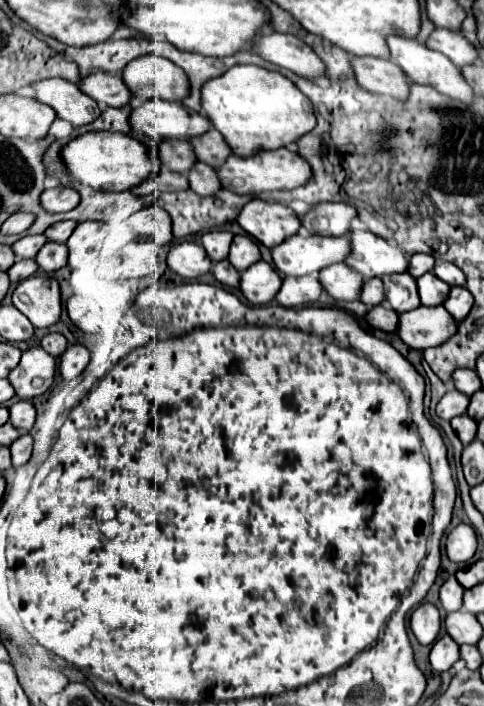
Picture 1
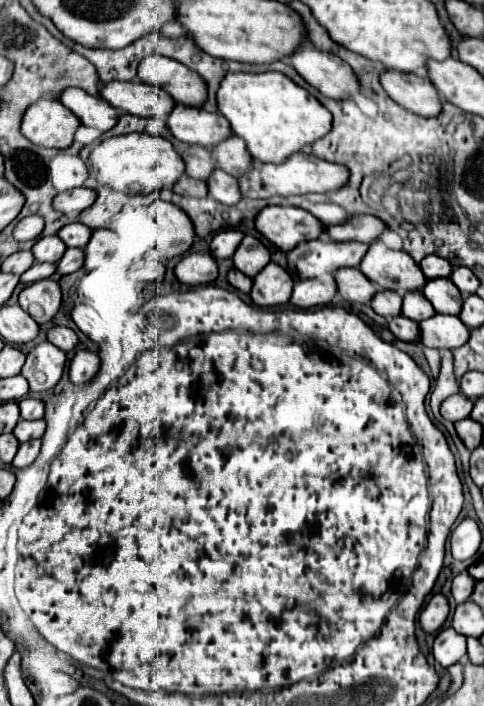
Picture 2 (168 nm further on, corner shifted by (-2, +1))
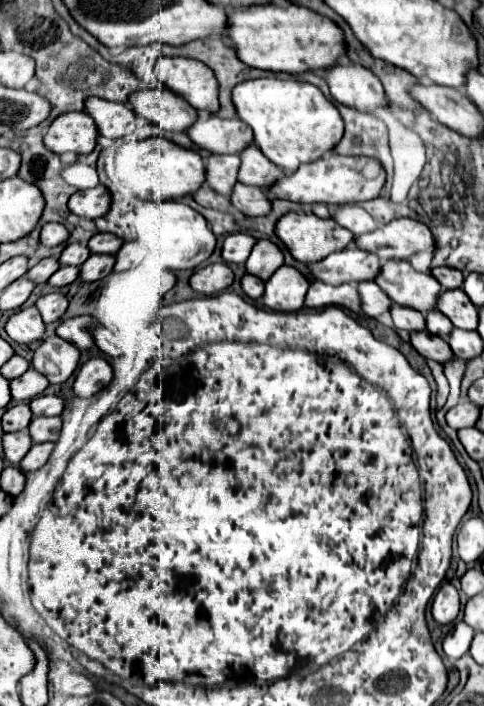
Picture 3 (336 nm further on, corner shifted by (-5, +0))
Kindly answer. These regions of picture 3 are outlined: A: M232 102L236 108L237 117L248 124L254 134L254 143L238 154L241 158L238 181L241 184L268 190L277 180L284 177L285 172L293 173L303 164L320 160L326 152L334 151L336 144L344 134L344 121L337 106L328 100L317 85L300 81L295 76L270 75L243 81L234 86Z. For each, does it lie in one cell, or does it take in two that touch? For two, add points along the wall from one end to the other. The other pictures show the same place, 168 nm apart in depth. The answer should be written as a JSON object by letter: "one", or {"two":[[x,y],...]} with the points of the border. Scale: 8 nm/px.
{"A":{"two":[[254,143],[270,161],[285,171]]}}

